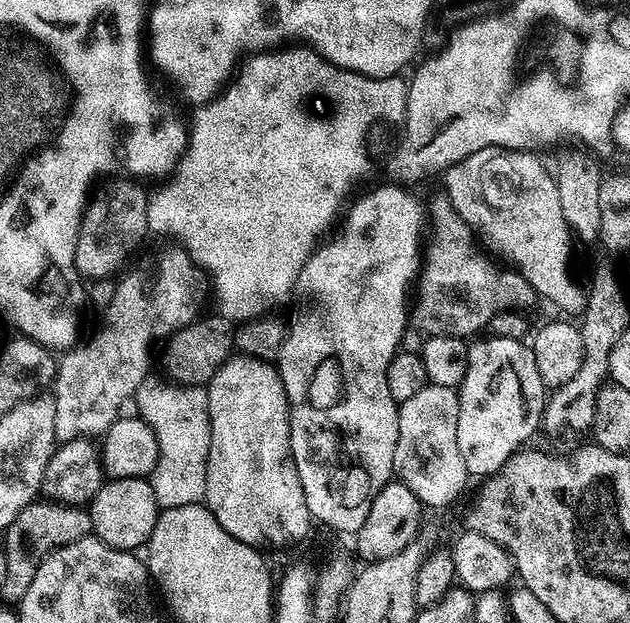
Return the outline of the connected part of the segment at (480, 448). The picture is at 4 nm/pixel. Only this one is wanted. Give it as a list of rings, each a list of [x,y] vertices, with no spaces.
[[[493,335],[478,340],[470,345],[468,371],[457,388],[460,419],[456,423],[456,443],[460,446],[467,474],[471,478],[490,479],[540,429],[548,387],[540,377],[533,348],[525,340]]]

